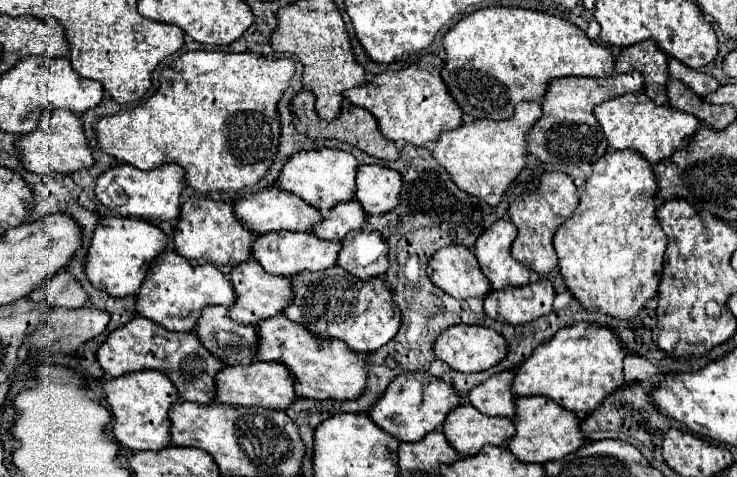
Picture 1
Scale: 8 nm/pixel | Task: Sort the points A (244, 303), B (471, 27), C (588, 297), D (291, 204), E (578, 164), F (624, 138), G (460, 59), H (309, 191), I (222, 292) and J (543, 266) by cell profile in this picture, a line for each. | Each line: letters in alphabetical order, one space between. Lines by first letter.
A
B G
C
D
E
F
H
I
J

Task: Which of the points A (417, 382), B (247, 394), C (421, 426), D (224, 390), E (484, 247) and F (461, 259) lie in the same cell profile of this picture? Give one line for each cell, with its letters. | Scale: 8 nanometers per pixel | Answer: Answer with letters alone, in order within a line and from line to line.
A C
B D
E
F

